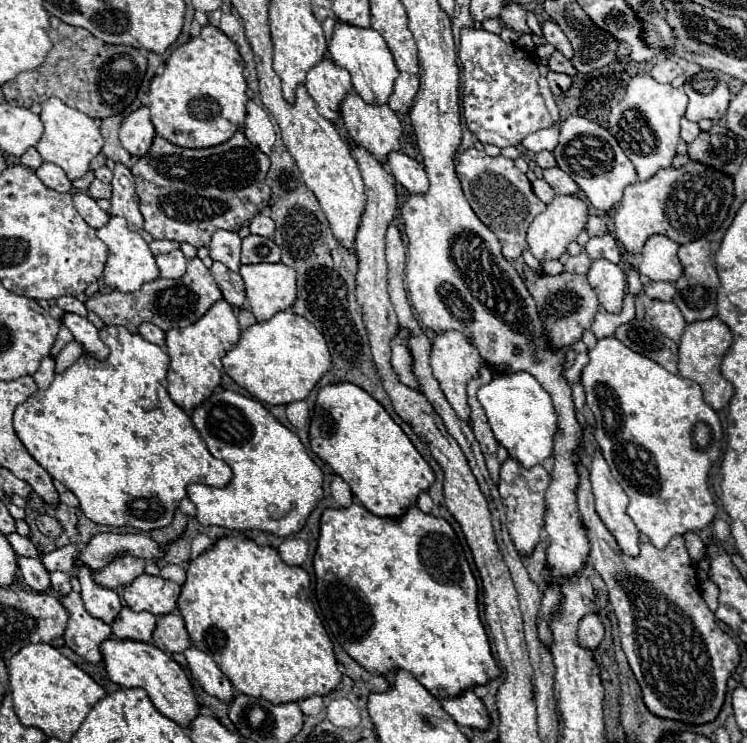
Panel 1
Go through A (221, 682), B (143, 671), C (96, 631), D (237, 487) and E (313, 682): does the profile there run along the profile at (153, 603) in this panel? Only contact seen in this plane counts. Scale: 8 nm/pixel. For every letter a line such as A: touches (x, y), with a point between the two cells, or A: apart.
A: apart
B: apart
C: apart
D: apart
E: touches (178, 598)

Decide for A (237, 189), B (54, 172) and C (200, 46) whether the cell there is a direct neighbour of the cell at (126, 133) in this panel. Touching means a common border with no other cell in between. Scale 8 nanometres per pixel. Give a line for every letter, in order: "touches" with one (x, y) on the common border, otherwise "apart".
A: touches (149, 149)
B: apart
C: touches (153, 126)

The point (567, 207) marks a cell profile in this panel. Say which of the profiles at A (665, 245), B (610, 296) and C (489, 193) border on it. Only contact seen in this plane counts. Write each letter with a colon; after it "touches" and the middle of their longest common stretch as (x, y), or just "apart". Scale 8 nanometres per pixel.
A: apart
B: apart
C: touches (530, 224)

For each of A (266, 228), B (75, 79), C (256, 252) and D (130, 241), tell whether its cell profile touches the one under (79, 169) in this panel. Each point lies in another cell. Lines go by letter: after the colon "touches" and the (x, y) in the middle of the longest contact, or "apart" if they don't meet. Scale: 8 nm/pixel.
A: apart
B: touches (71, 107)
C: apart
D: apart

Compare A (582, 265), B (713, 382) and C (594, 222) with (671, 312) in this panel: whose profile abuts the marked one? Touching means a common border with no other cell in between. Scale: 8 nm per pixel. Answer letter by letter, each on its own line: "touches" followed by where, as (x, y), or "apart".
A: apart
B: touches (683, 332)
C: apart

